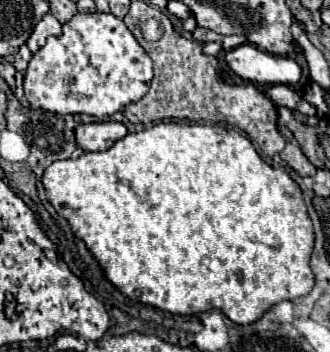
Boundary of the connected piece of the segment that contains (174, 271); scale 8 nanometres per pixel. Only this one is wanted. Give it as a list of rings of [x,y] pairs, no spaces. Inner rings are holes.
[[[162,121],[145,128],[140,133],[128,133],[124,139],[116,141],[106,151],[84,153],[78,159],[54,161],[54,165],[46,169],[42,183],[46,187],[48,201],[62,217],[68,219],[72,231],[86,241],[92,255],[100,261],[108,281],[112,281],[132,301],[140,301],[178,315],[192,315],[200,311],[220,309],[232,323],[248,325],[258,321],[276,303],[284,299],[294,301],[298,297],[304,297],[314,287],[314,273],[310,269],[310,257],[314,251],[314,227],[308,217],[302,189],[282,167],[274,169],[272,165],[268,165],[256,153],[250,139],[234,129],[226,129],[218,125]]]

